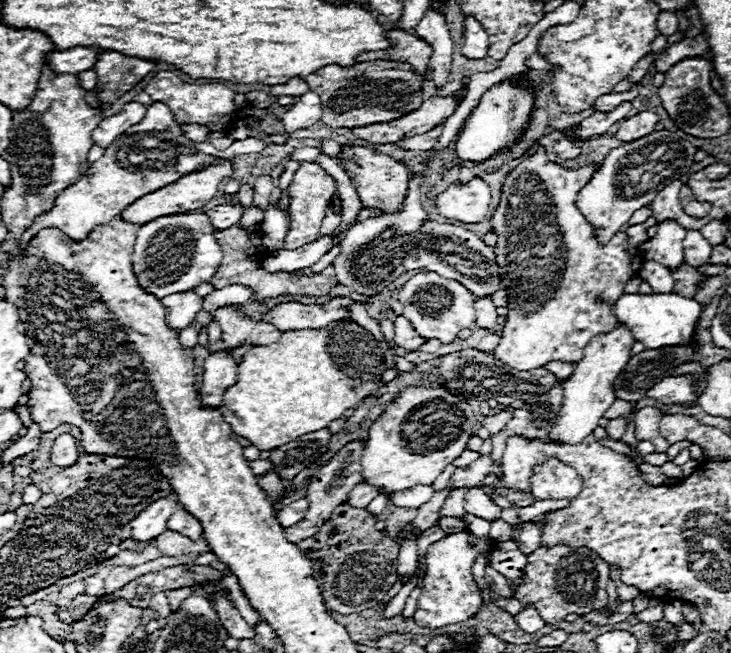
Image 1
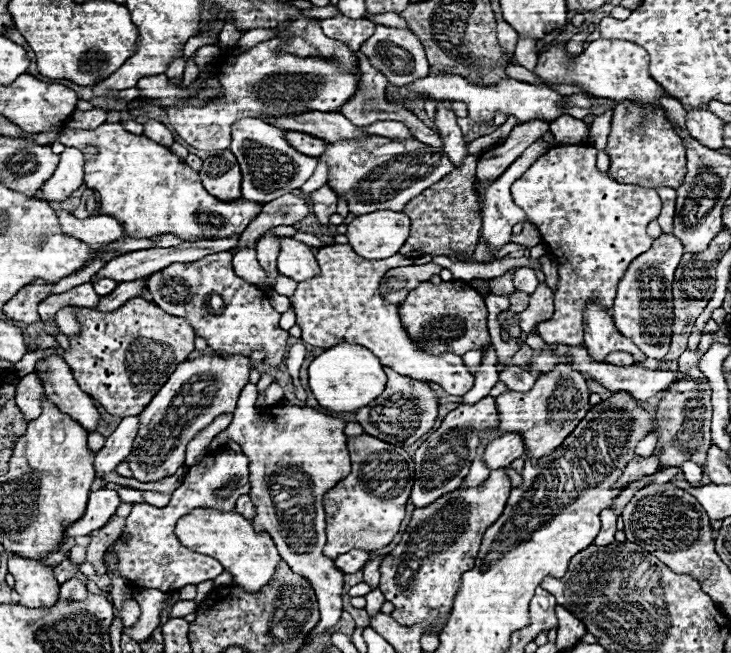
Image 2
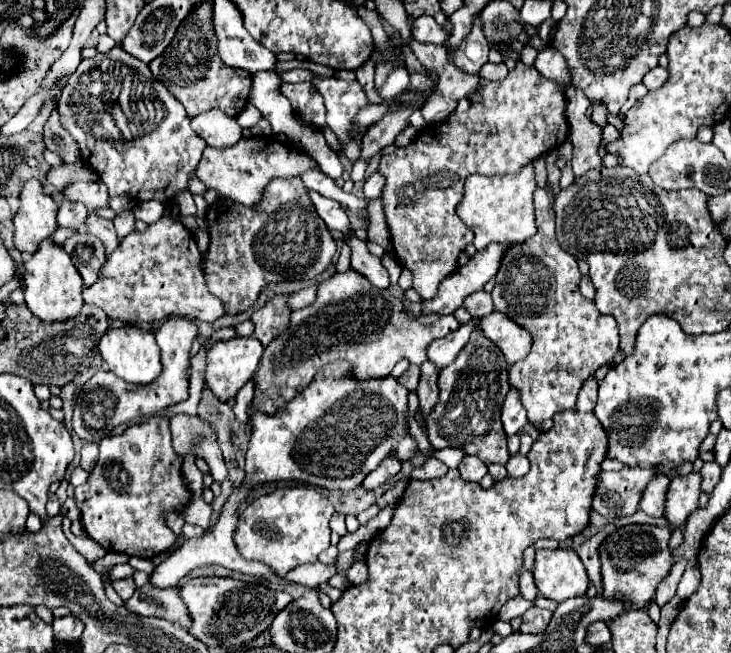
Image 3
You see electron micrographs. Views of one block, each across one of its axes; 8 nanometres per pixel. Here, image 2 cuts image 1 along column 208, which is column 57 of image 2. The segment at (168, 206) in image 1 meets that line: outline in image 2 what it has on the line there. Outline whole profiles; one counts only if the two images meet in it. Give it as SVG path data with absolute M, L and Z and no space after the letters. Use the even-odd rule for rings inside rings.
M66 148L60 154L60 164L50 180L42 186L46 200L64 200L82 186L84 154L78 148Z

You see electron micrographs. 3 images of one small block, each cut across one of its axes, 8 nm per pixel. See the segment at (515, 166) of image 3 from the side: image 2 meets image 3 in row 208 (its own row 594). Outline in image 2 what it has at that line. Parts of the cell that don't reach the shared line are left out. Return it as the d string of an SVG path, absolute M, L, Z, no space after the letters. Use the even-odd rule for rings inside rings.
M492 470L490 478L478 486L468 490L454 490L444 496L440 496L436 502L432 502L426 508L416 508L412 514L412 520L402 536L402 542L386 554L386 558L380 564L380 590L384 592L386 600L390 600L396 608L392 612L392 618L402 626L414 626L418 622L432 622L440 614L448 614L454 602L454 596L460 588L460 578L466 570L474 566L474 558L478 554L482 536L490 524L498 520L502 514L506 500L510 494L510 478L506 476L506 470Z

